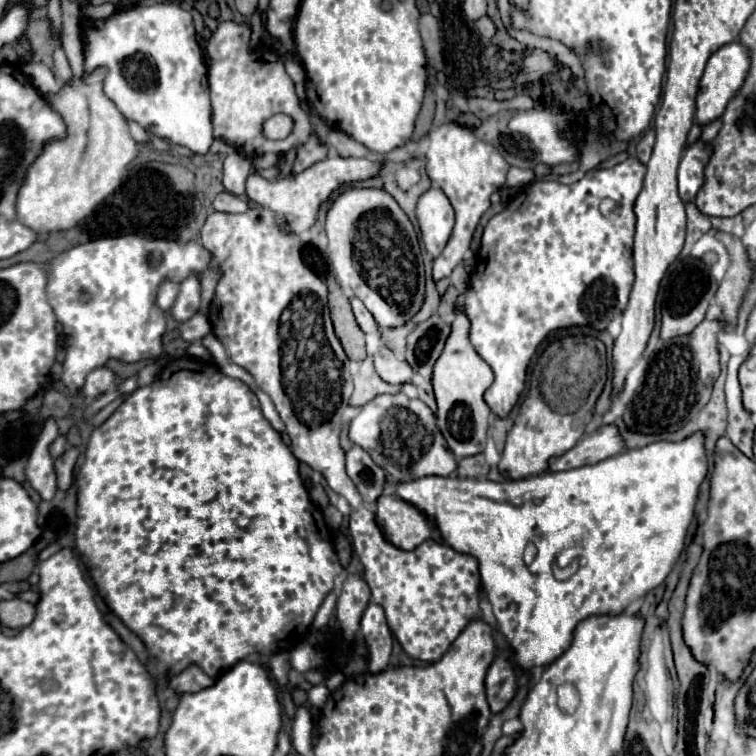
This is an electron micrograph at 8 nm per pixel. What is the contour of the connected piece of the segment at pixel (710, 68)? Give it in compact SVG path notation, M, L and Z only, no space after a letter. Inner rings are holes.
M729 43L723 45L719 51L715 51L711 55L711 59L707 61L701 85L699 85L699 93L697 93L697 101L695 101L695 123L705 127L711 121L719 119L731 99L731 95L735 95L735 91L739 91L739 87L743 85L743 79L747 75L747 47L743 47L741 43Z

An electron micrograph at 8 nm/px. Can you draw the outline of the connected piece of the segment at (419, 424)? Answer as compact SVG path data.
M383 393L359 407L357 417L349 423L349 439L365 449L387 477L397 483L427 475L447 477L457 471L457 461L447 443L443 443L443 435L439 435L435 415L421 399L409 399L405 393Z

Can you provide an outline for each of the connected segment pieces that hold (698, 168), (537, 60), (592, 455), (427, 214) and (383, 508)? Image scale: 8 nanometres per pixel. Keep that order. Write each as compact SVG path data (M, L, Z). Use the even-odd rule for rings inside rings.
M695 141L689 145L683 153L683 159L679 163L679 195L685 203L693 201L697 191L703 185L703 169L707 165L707 159L711 155L711 145L703 145L701 141Z
M541 49L529 51L529 55L525 57L525 61L521 65L523 65L523 69L521 69L521 73L519 73L517 81L515 81L517 85L533 83L533 81L541 79L547 73L557 73L557 67L555 67L557 61L549 53L541 51Z
M603 425L595 433L587 433L573 449L559 457L551 457L549 471L567 471L571 467L593 465L603 459L609 459L625 449L623 439L619 437L617 427Z
M431 187L429 191L425 191L419 197L415 215L417 215L419 227L421 227L425 249L433 257L441 255L443 247L447 245L447 241L451 237L453 223L455 223L453 207L451 207L447 195L439 187Z
M383 495L383 499L377 501L375 515L379 527L385 527L385 537L405 551L421 545L435 529L433 521L423 511L395 495Z

